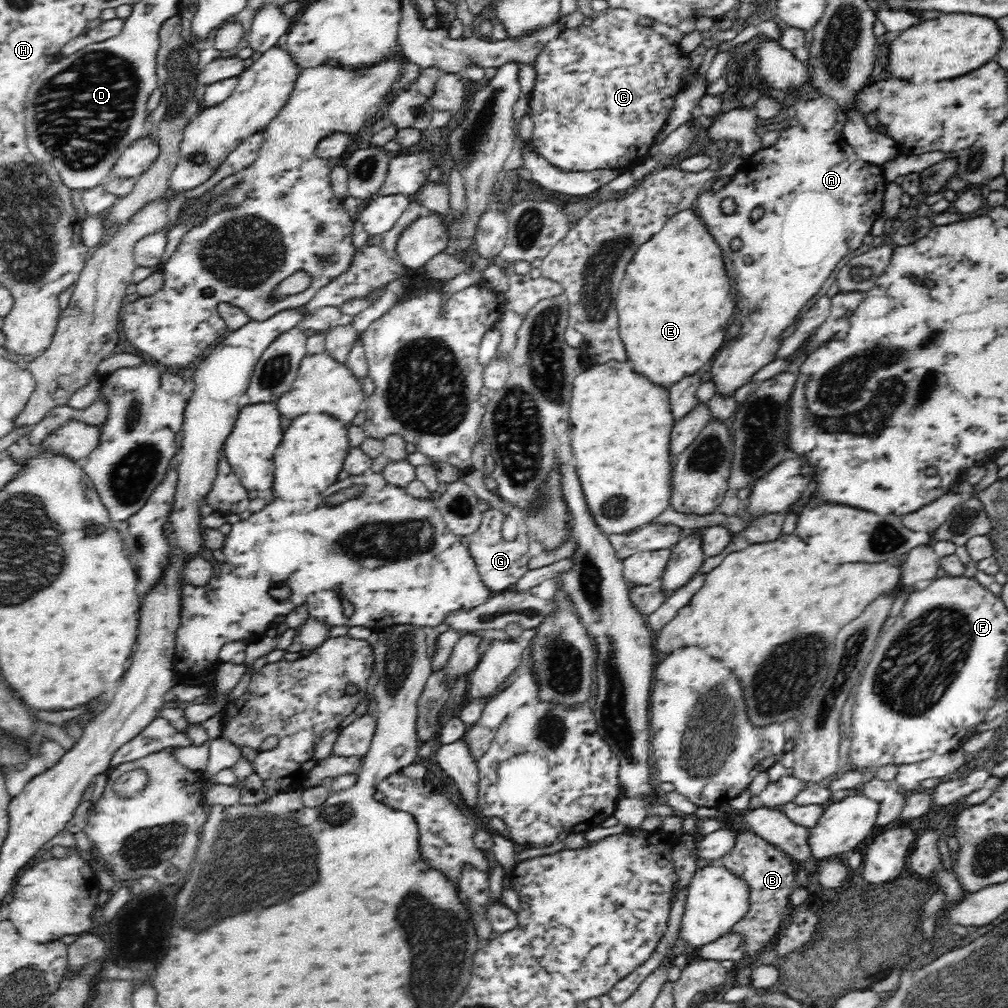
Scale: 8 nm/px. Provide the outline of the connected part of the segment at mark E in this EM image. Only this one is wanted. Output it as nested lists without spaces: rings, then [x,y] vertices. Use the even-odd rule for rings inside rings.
[[[691,208],[670,215],[661,229],[638,247],[625,270],[615,302],[620,314],[619,333],[634,372],[638,370],[664,387],[698,372],[708,360],[713,360],[714,354],[720,350],[718,346],[724,344],[726,328],[736,308],[736,298],[726,276],[722,247]]]

